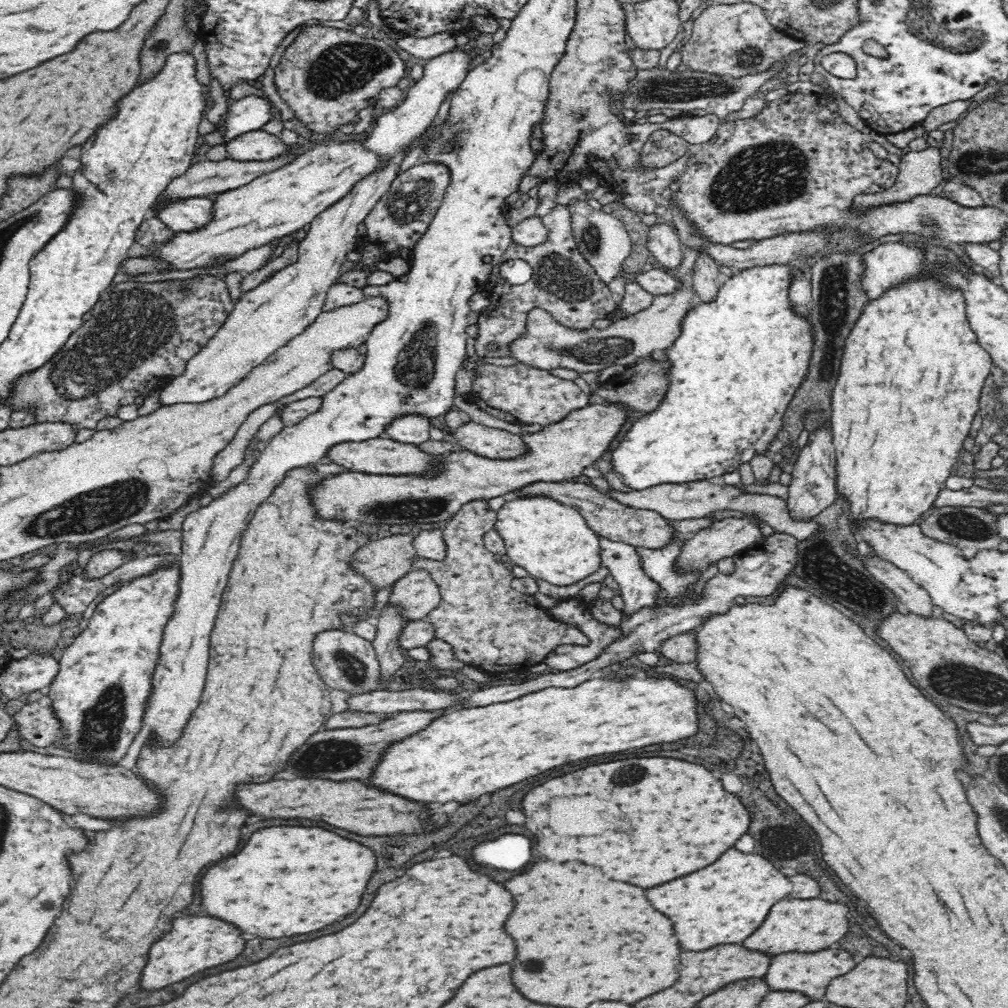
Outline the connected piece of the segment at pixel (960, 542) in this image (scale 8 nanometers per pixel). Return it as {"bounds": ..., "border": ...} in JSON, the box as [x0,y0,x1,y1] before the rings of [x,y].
{"bounds":[919,505,1002,559],"border":[[[972,505],[935,508],[930,516],[926,515],[926,518],[920,522],[919,527],[924,535],[934,540],[956,545],[967,559],[971,559],[981,550],[998,549],[998,544],[1002,542],[996,528],[996,515]]]}

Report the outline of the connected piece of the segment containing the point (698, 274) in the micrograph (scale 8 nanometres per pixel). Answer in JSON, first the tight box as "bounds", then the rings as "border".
{"bounds":[692,252,723,302],"border":[[[700,252],[696,257],[692,288],[695,290],[696,302],[712,302],[723,284],[723,276],[719,272],[718,263]]]}

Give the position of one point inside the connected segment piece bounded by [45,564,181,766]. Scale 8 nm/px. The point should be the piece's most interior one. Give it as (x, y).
(99, 695)

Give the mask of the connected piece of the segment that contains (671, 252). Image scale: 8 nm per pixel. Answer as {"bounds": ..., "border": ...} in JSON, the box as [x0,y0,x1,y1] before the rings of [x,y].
{"bounds":[647,224,683,274],"border":[[[654,224],[649,227],[649,238],[647,241],[647,249],[649,253],[657,260],[657,266],[662,268],[665,272],[673,274],[672,270],[676,269],[683,259],[683,245],[680,242],[679,235],[675,226],[670,224]]]}

